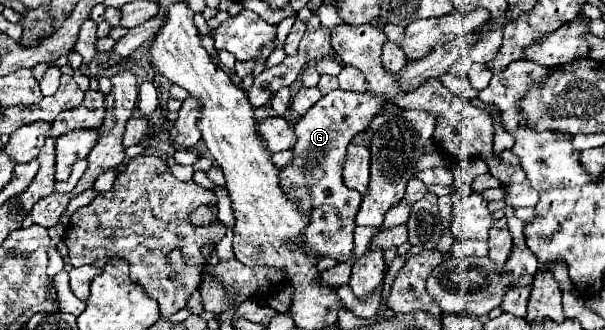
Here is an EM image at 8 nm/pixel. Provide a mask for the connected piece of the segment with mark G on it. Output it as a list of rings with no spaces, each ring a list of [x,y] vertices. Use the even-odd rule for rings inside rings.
[[[331,90],[295,124],[297,142],[291,148],[295,160],[279,170],[279,182],[287,196],[299,200],[299,206],[305,206],[303,212],[311,216],[311,224],[303,228],[303,244],[307,244],[315,256],[329,256],[337,262],[345,262],[353,252],[353,230],[361,194],[343,184],[343,160],[347,144],[369,126],[385,102],[387,98],[369,92]]]

